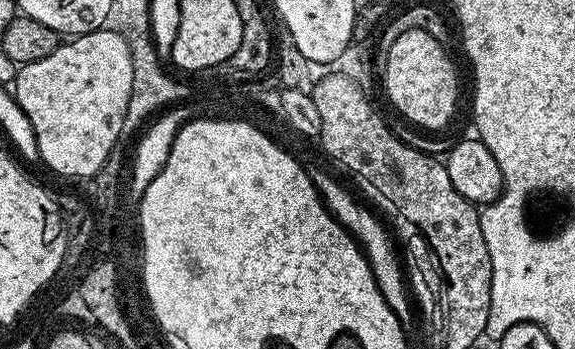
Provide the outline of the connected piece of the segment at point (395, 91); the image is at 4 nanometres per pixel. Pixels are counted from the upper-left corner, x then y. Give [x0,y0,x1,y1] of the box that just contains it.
[383,30,459,128]

